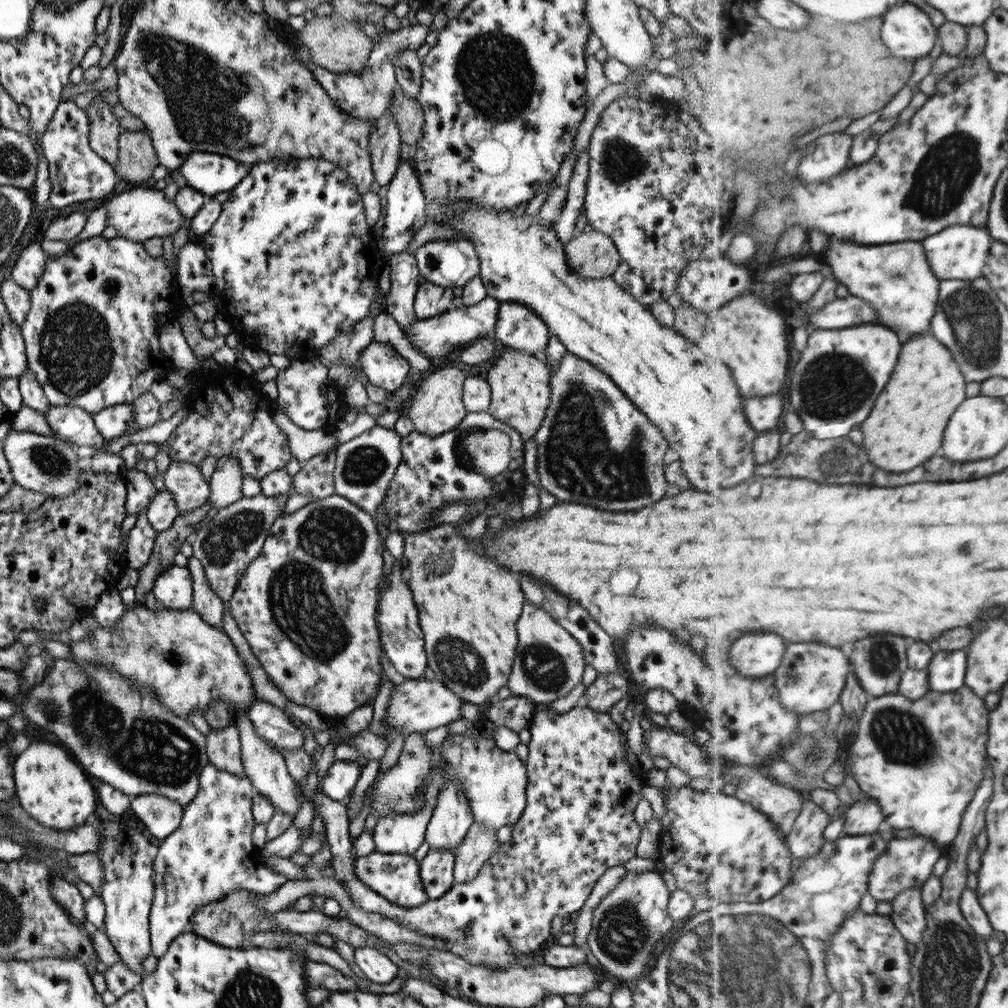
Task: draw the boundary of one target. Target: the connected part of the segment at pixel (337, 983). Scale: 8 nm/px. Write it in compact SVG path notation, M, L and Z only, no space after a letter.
M308 960L305 963L304 972L307 985L312 990L324 988L331 993L347 991L349 988L360 990L352 978L324 962Z

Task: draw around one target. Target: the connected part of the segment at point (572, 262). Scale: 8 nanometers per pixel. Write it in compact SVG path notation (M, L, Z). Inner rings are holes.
M595 230L576 233L564 251L571 271L584 278L610 277L621 260L612 238Z

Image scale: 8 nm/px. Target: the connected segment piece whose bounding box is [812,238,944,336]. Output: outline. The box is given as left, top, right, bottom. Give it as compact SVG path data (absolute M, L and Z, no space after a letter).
M830 238L830 246L823 256L812 255L831 266L852 295L859 296L874 305L882 324L908 336L926 334L932 328L932 316L936 316L940 302L940 284L944 280L930 268L926 248L922 242L900 242L882 246L860 246L837 238Z

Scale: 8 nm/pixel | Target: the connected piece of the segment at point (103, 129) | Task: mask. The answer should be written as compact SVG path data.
M99 95L85 112L90 119L90 147L94 153L116 168L122 128L112 112L112 107Z

